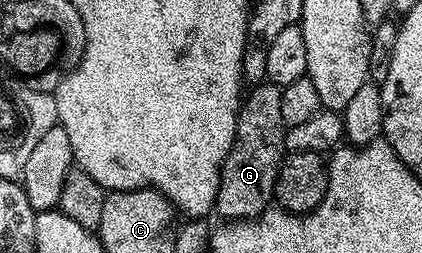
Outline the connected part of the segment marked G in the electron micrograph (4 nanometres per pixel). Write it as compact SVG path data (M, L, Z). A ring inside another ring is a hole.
M271 83L254 85L247 90L246 96L240 102L234 143L224 160L216 196L215 212L221 213L225 222L253 220L269 208L273 200L280 163L286 156L286 126L282 119L280 90L281 86Z

